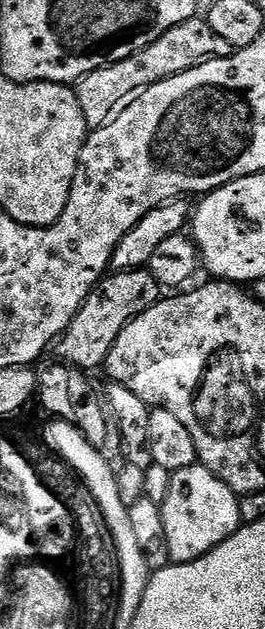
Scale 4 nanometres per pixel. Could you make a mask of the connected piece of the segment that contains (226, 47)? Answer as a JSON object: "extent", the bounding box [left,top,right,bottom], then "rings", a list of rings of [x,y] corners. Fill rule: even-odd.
{"extent":[74,16,232,130],"rings":[[[196,16],[185,20],[185,24],[177,24],[177,28],[169,28],[169,32],[165,32],[161,40],[153,40],[149,48],[125,60],[89,72],[79,79],[74,92],[81,104],[81,112],[85,112],[88,127],[99,130],[118,114],[125,112],[125,108],[129,108],[129,104],[133,104],[133,100],[137,100],[137,96],[145,92],[145,88],[161,80],[169,80],[169,76],[177,76],[211,58],[228,58],[232,52],[229,40],[221,40],[221,36],[217,36],[217,32],[213,32],[213,28],[207,23],[206,17]]]}

